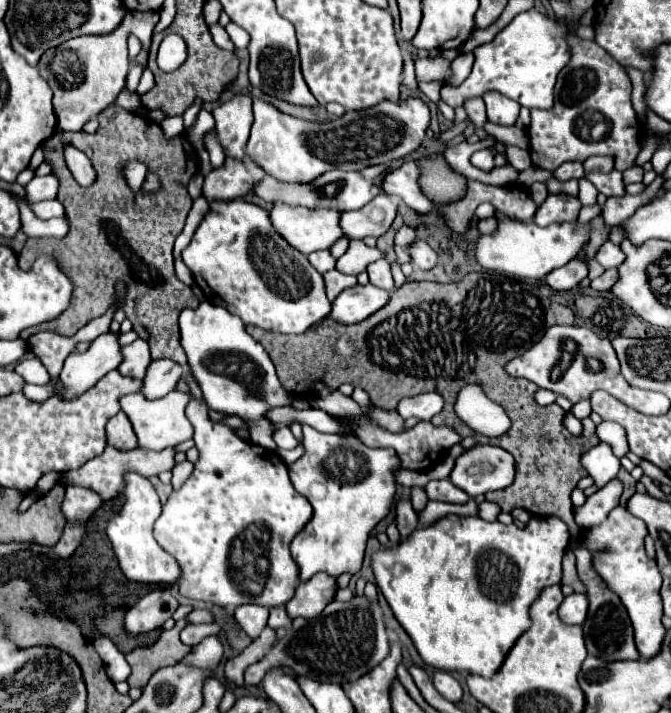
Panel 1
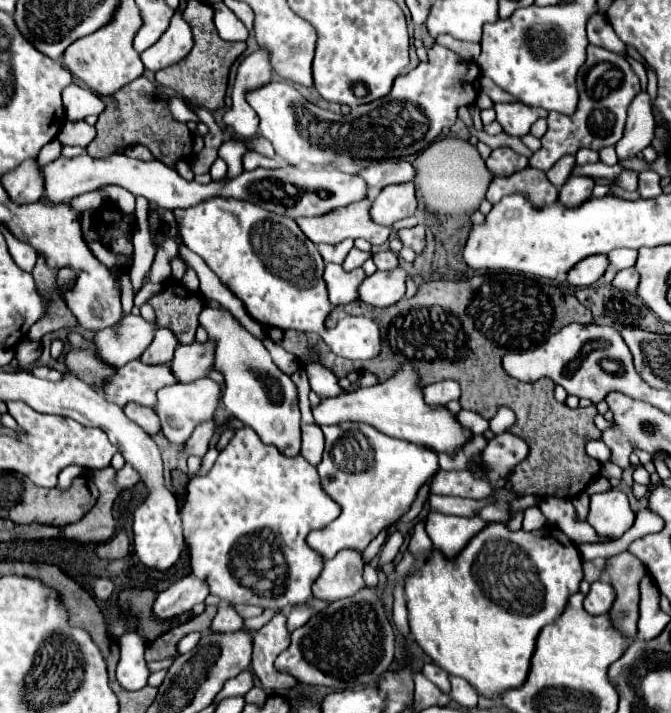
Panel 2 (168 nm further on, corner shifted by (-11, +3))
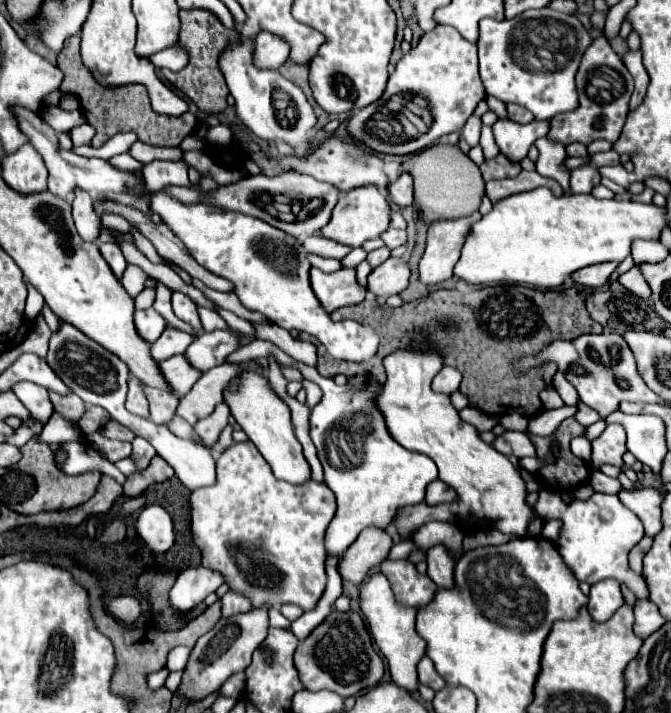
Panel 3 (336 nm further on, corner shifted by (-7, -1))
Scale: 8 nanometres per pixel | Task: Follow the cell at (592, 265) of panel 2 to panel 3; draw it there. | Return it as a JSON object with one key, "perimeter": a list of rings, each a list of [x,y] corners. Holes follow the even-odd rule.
{"perimeter":[[[604,262],[604,264],[596,264],[596,266],[588,266],[584,270],[576,270],[576,274],[572,274],[572,278],[578,282],[578,284],[584,284],[584,286],[604,286],[612,272],[618,268],[618,262]]]}

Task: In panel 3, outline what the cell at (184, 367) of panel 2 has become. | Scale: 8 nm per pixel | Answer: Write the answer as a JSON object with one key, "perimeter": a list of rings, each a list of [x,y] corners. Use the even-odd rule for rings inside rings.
{"perimeter":[[[230,328],[212,330],[212,332],[202,332],[200,336],[196,336],[190,348],[186,350],[186,356],[196,370],[208,372],[214,366],[224,364],[226,358],[238,348],[240,348],[238,332]]]}

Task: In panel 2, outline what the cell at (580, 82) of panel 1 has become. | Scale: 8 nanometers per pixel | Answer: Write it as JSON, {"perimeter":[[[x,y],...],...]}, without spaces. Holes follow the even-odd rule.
{"perimeter":[[[590,44],[588,46],[588,58],[578,70],[578,108],[574,114],[564,116],[550,112],[548,114],[548,130],[542,136],[542,148],[536,150],[530,156],[530,166],[548,172],[562,156],[574,156],[580,148],[590,148],[590,150],[602,150],[606,146],[614,146],[622,134],[624,134],[624,124],[626,124],[626,110],[640,92],[640,80],[634,74],[632,66],[628,64],[626,58]]]}

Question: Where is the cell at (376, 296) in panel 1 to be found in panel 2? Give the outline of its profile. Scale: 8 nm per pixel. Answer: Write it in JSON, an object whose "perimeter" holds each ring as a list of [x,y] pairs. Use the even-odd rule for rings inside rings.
{"perimeter":[[[402,268],[380,272],[376,270],[372,276],[364,278],[358,290],[358,300],[376,308],[386,308],[398,302],[406,292],[406,272]]]}

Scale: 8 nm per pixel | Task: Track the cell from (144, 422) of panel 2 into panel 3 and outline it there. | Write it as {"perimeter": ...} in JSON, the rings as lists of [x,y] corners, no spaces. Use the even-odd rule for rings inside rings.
{"perimeter":[[[130,376],[128,386],[130,386],[128,400],[126,400],[128,412],[142,416],[142,418],[148,418],[148,400],[144,398],[144,384],[136,376]]]}

